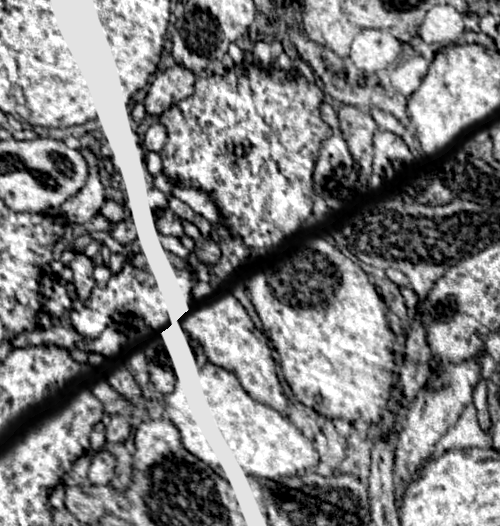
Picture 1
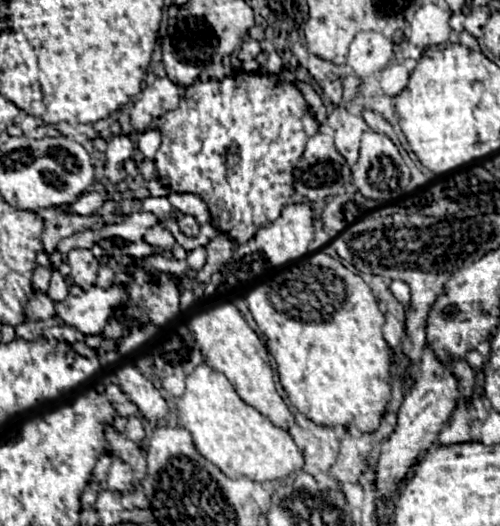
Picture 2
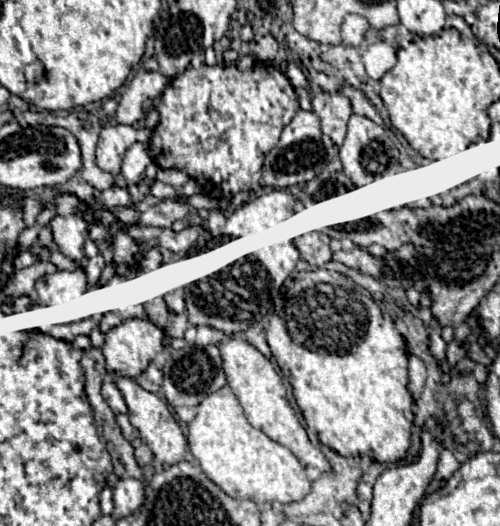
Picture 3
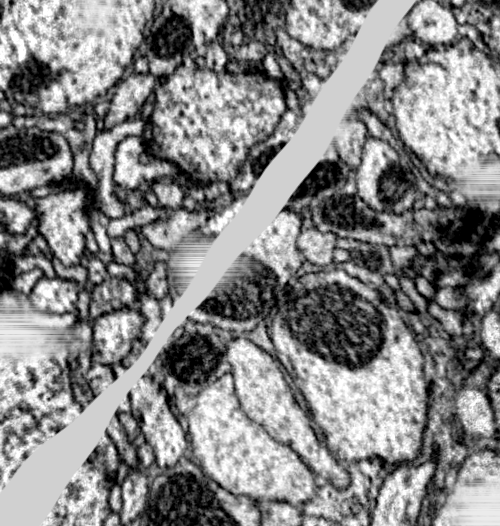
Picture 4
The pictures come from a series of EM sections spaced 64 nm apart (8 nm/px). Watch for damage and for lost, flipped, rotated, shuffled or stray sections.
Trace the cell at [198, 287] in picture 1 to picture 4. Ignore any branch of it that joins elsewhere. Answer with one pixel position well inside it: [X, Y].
[157, 281]

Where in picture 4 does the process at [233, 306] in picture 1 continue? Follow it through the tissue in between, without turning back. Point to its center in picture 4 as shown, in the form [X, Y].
[260, 386]

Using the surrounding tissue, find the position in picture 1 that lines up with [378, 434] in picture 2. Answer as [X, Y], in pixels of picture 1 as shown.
[389, 436]

